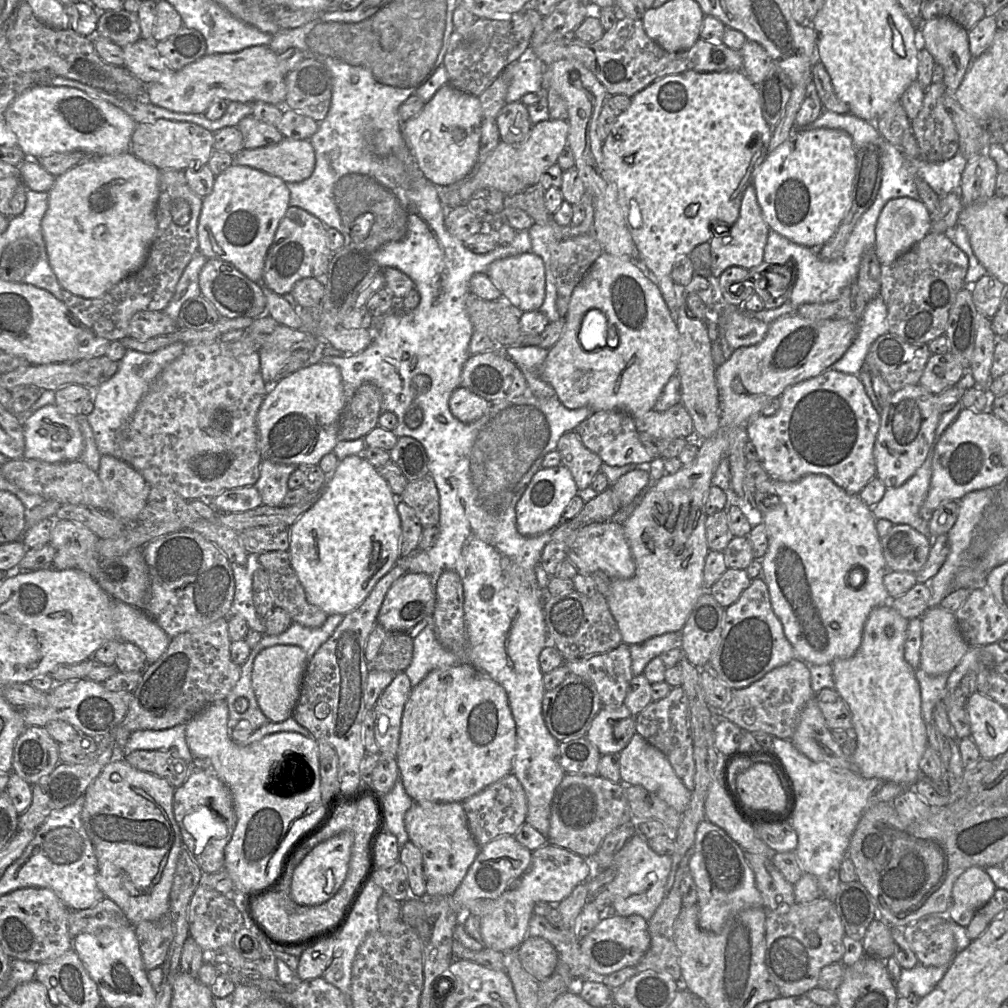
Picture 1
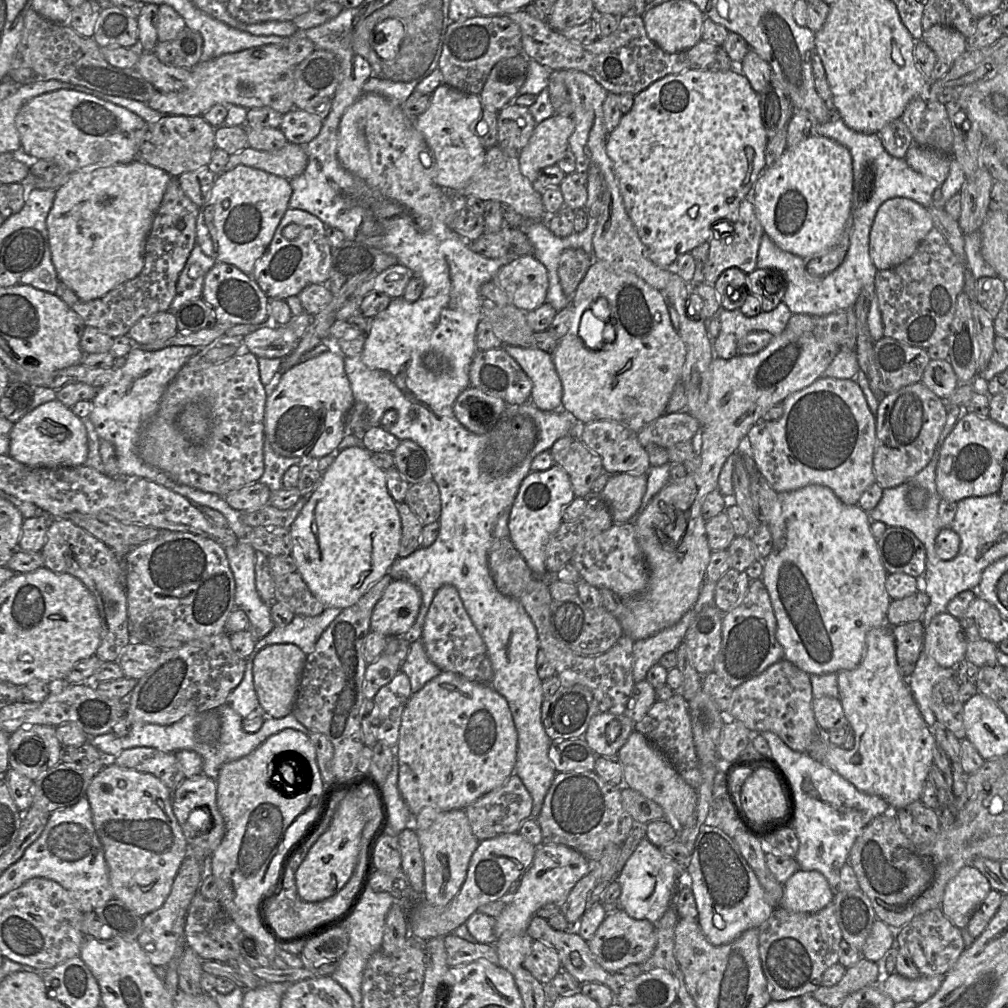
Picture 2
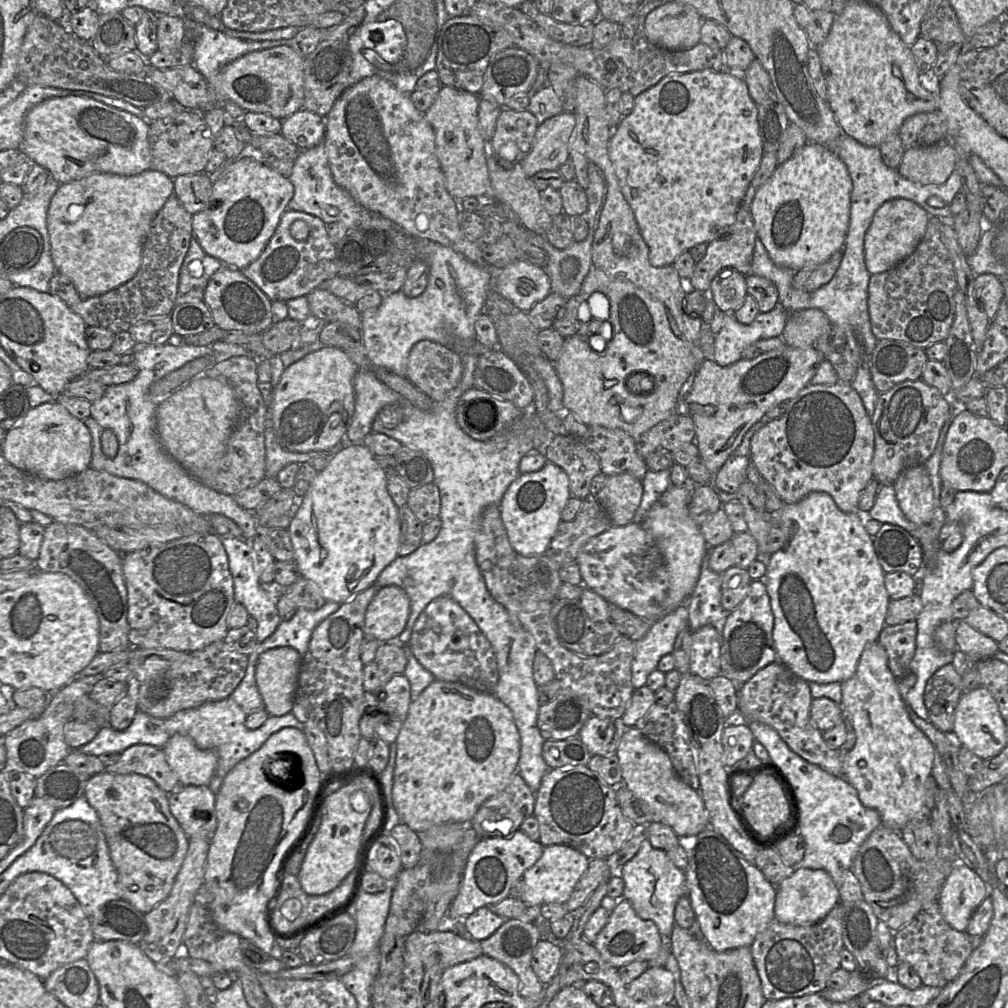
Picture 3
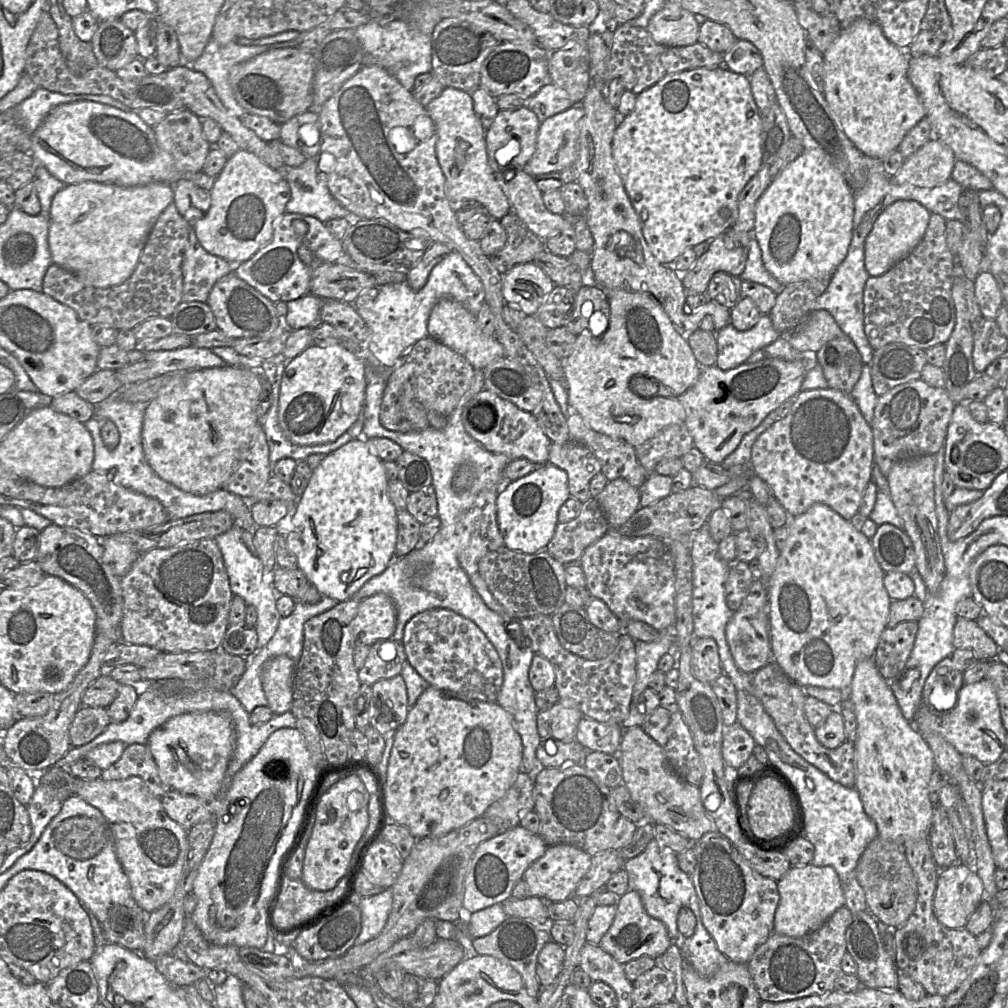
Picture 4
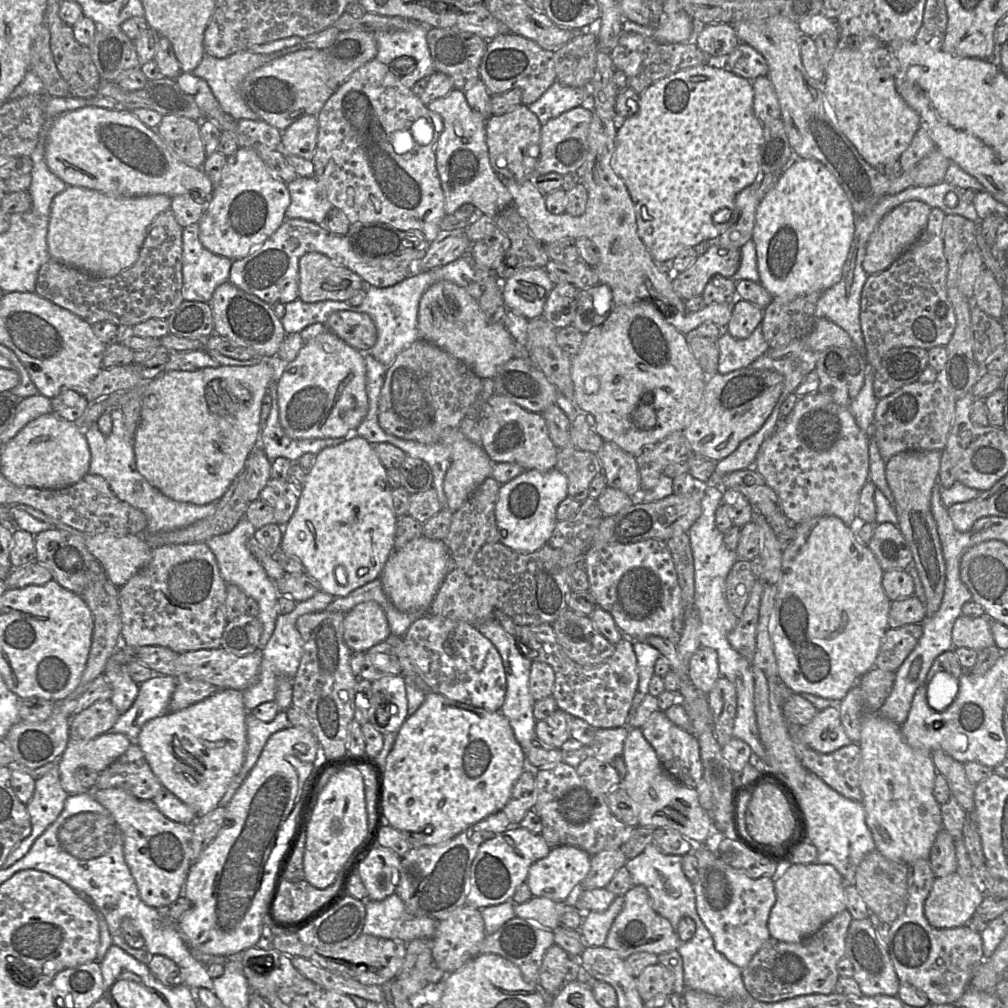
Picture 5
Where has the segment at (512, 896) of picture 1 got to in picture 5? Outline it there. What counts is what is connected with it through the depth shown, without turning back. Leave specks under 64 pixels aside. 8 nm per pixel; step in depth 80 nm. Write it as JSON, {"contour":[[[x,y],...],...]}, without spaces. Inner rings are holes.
{"contour":[[[562,845],[551,848],[549,854],[534,862],[528,871],[526,883],[533,897],[544,897],[554,902],[571,899],[579,891],[591,867],[591,856],[584,850]]]}

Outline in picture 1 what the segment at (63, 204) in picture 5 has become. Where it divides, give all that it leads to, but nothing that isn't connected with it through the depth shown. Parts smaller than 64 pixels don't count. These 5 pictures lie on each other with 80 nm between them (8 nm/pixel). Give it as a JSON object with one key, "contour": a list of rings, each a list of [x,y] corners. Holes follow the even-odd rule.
{"contour":[[[131,152],[108,157],[88,157],[55,178],[41,228],[49,264],[62,289],[86,299],[102,296],[145,265],[157,231],[156,209],[160,170]]]}

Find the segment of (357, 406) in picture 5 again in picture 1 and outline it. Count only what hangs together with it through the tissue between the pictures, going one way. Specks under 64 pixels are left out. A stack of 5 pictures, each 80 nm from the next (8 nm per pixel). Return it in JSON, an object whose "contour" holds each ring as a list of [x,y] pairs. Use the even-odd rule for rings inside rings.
{"contour":[[[309,364],[284,377],[266,394],[257,413],[262,458],[277,464],[318,465],[339,440],[339,419],[346,403],[341,373],[333,364]]]}

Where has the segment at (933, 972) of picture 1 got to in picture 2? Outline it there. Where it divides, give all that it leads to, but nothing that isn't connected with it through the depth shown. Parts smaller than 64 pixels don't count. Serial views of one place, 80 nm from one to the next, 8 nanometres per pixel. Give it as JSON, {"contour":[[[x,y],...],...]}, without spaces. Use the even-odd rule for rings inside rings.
{"contour":[[[897,973],[883,976],[876,985],[882,992],[897,1002],[914,1001],[917,1005],[931,998],[939,989],[944,976],[923,976],[916,979],[907,979]]]}

